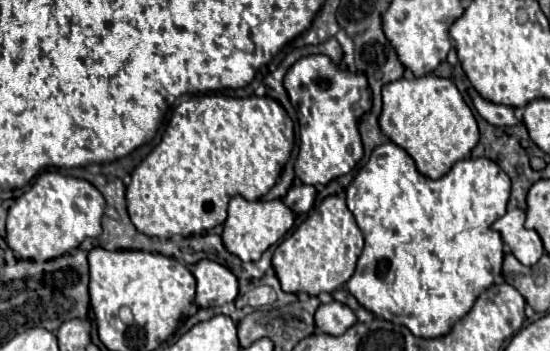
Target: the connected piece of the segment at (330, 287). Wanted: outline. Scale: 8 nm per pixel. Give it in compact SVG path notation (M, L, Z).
M329 195L289 237L277 245L273 253L273 269L281 281L283 291L287 293L333 293L353 275L361 251L363 235L355 223L353 213L347 209L343 197Z

